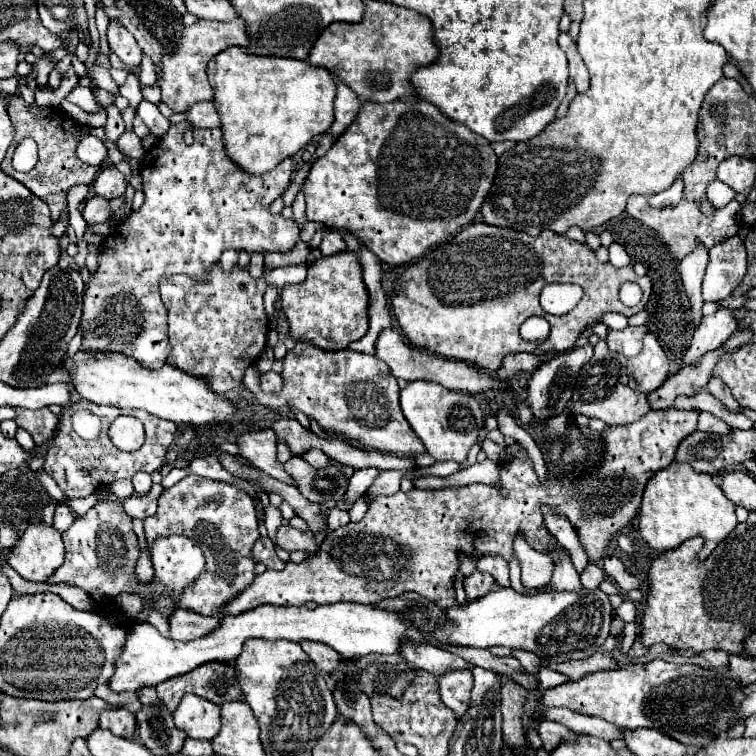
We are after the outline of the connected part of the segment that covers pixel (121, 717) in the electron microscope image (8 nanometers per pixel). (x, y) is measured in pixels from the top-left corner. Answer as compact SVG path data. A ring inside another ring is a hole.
M112 709L112 711L102 711L100 715L100 729L112 731L116 737L130 739L136 731L136 717L134 713L126 709Z

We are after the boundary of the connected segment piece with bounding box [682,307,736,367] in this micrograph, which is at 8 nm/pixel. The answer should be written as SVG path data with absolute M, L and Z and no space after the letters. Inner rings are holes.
M718 307L716 313L702 319L700 327L694 331L692 343L682 355L682 367L696 365L708 351L722 347L724 341L736 331L736 319L726 307Z

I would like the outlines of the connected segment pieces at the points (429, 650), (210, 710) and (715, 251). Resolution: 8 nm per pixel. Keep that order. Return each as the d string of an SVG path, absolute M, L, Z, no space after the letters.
M404 645L400 653L406 657L408 663L412 663L412 667L430 671L436 677L446 675L448 671L454 671L454 669L472 669L472 663L434 645L420 645L420 647Z
M184 695L174 711L174 725L192 739L214 739L220 731L220 707L198 695Z
M740 237L726 239L710 249L710 259L702 283L704 301L720 301L738 287L746 275L746 249Z

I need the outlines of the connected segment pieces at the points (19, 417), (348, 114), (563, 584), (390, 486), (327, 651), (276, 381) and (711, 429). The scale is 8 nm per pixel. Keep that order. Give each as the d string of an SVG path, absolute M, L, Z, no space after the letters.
M16 407L16 423L18 423L18 427L26 429L32 435L36 445L40 445L54 435L56 425L58 425L58 417L48 407L36 409L36 411Z
M336 81L336 83L338 83L338 95L334 101L336 121L328 131L328 135L332 135L332 137L340 137L344 133L344 129L356 119L360 107L362 107L362 101L354 93L350 93L348 87L344 87L340 81Z
M552 549L552 557L556 557L558 563L548 583L548 591L580 591L580 575L574 569L568 553L564 553L562 549Z
M382 471L382 473L374 479L372 487L368 489L366 501L372 503L372 499L376 499L376 497L380 497L380 495L392 495L392 493L396 493L396 491L398 491L398 481L400 481L404 475L406 475L406 471Z
M300 641L300 645L302 645L302 649L306 651L306 655L314 661L314 665L322 671L322 673L326 673L326 675L330 675L336 667L338 667L338 663L340 663L340 655L336 655L336 651L332 651L330 647L324 647L324 643L312 643L312 641Z
M274 371L270 373L264 373L260 375L260 389L266 391L266 393L280 393L280 387L282 387L282 377Z
M700 413L700 415L698 415L698 431L726 435L728 429L730 429L730 427L728 427L720 417L716 417L716 415L712 415L712 413Z

